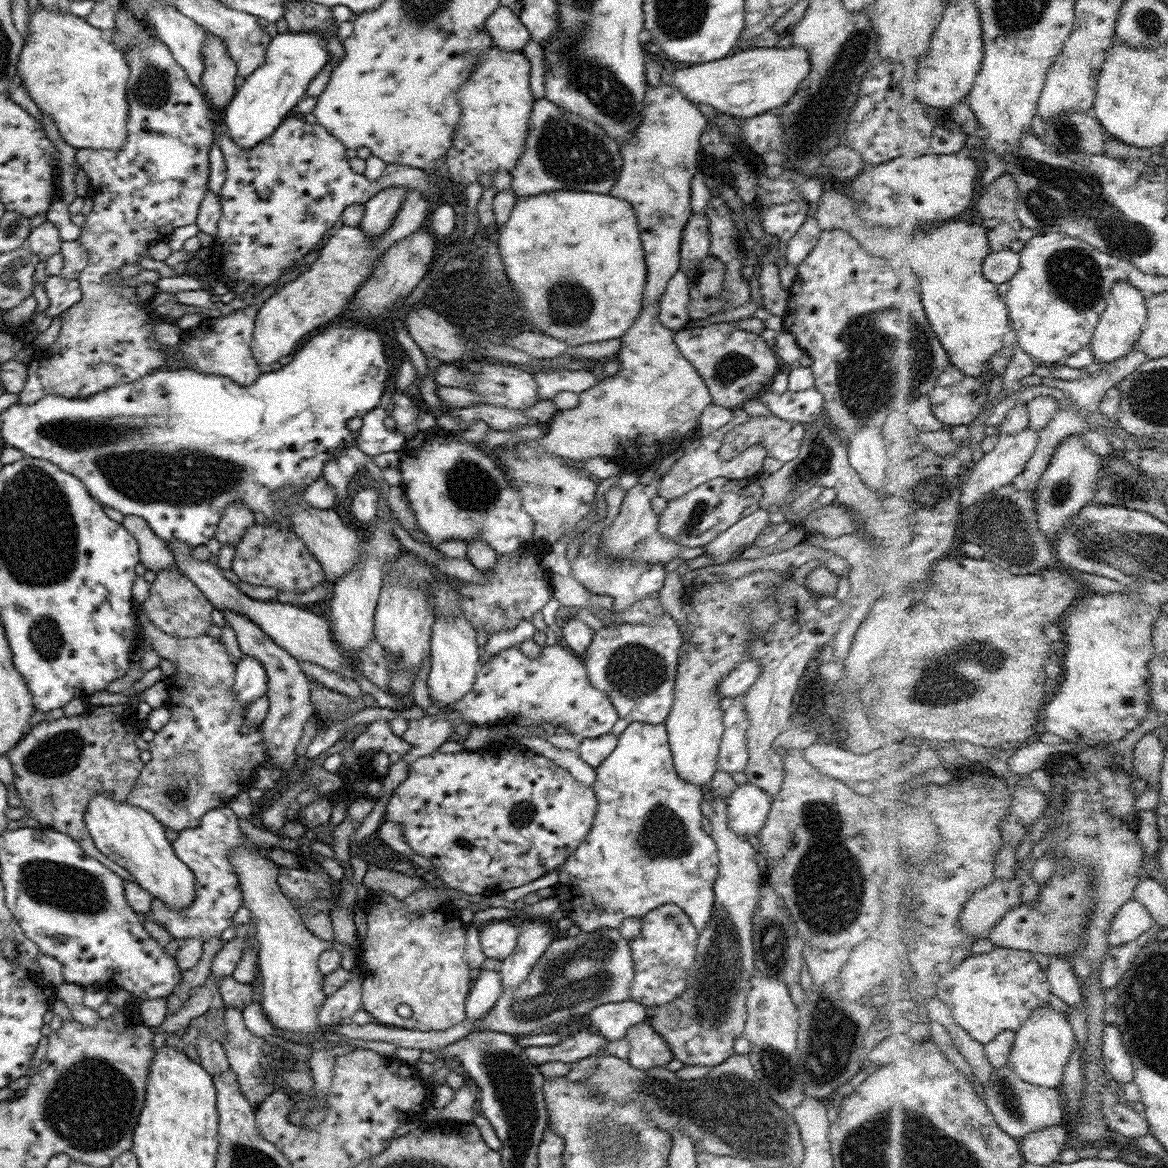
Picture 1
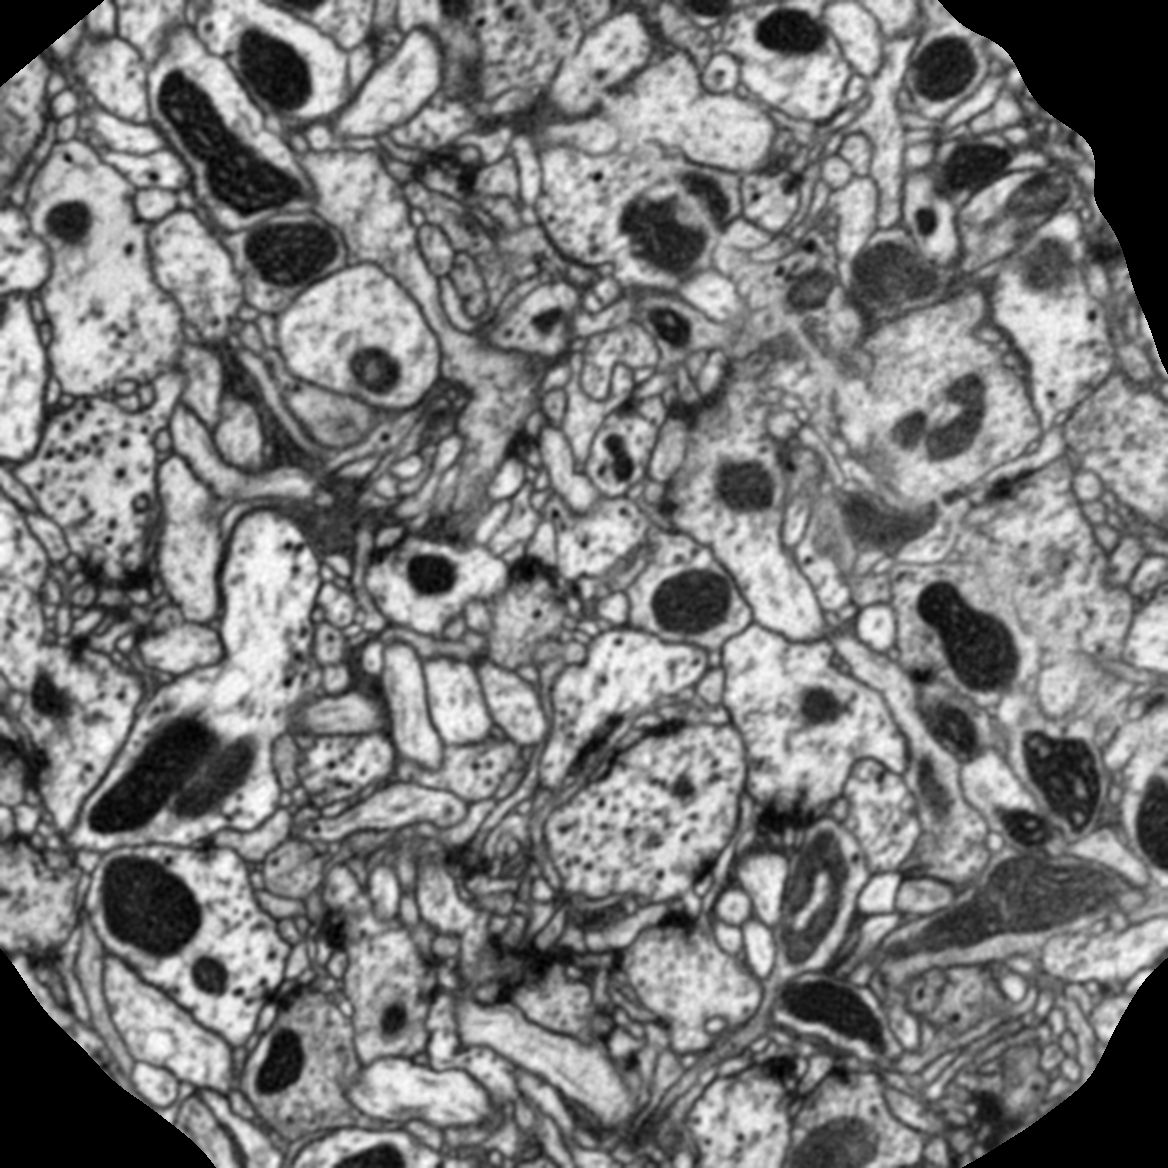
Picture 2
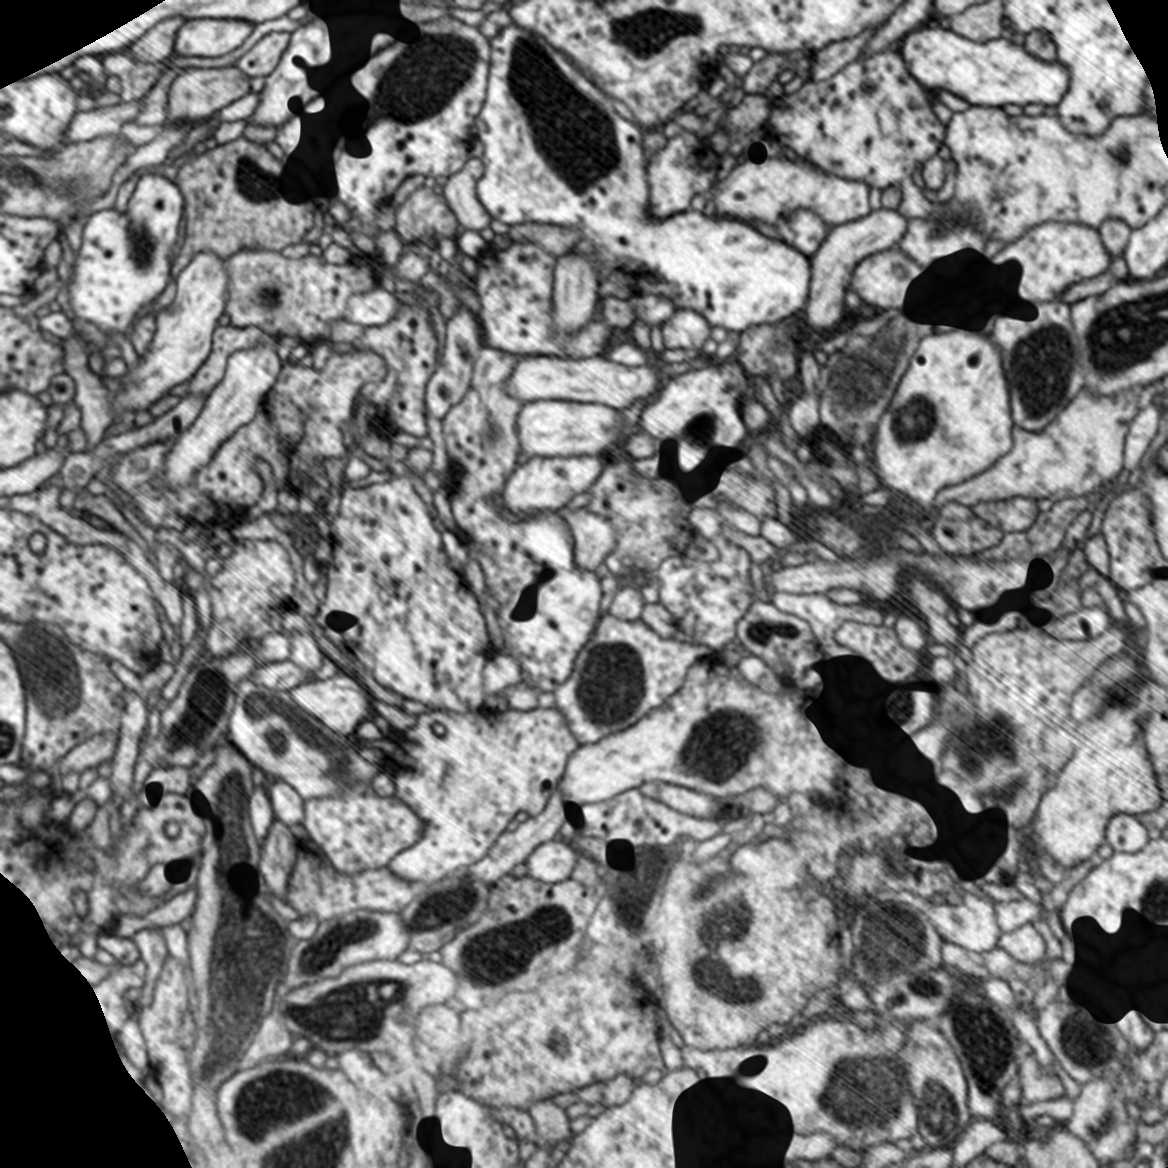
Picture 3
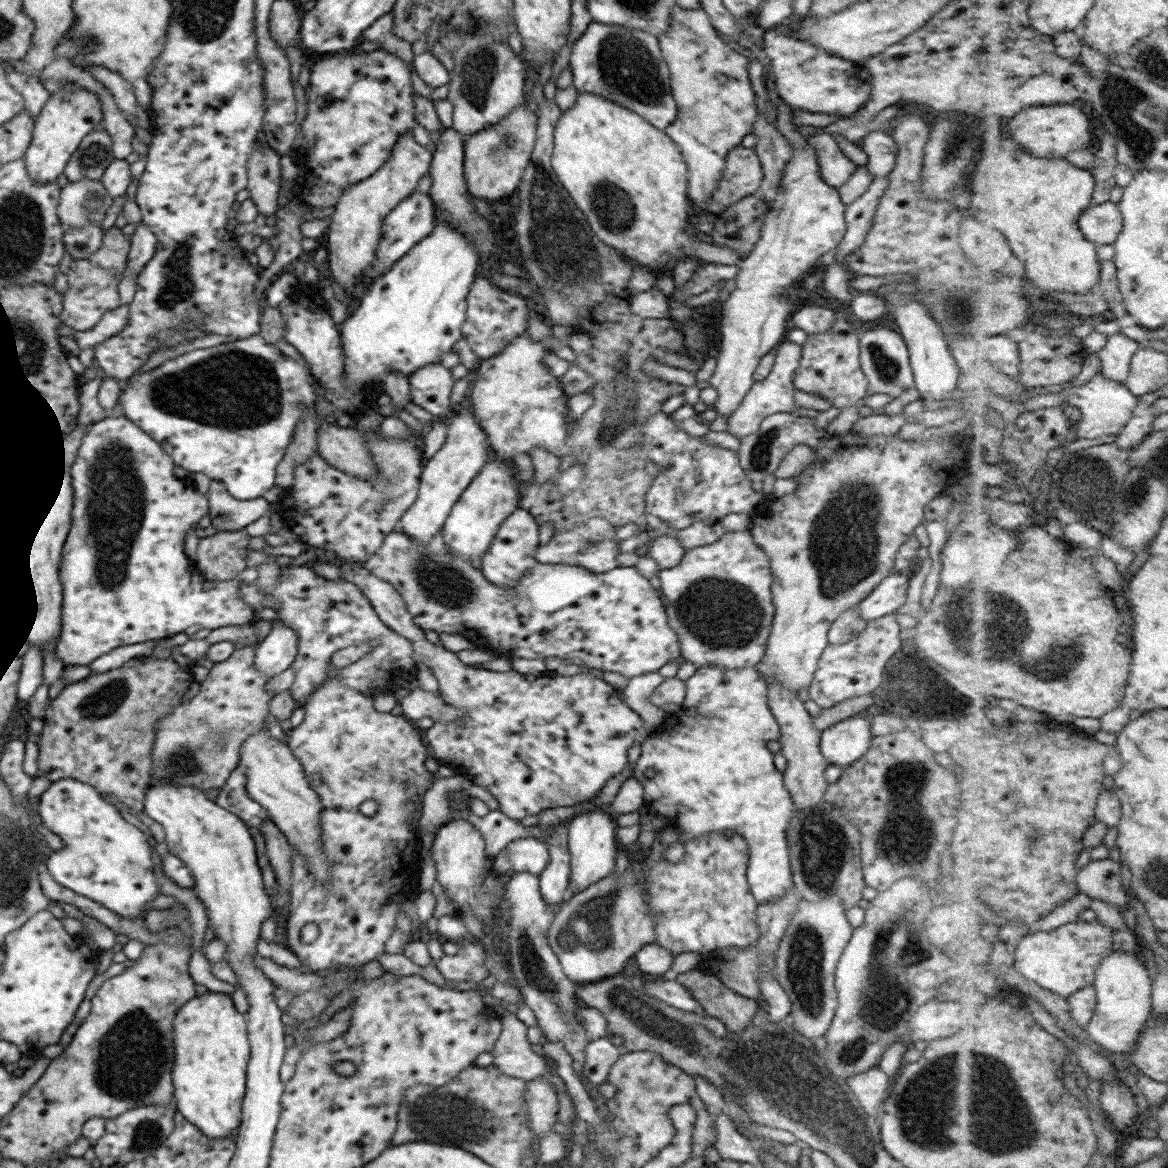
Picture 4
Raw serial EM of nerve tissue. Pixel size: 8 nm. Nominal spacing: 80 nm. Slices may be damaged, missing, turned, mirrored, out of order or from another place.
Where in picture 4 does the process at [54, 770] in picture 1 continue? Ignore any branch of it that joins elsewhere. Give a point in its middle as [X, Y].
[100, 732]

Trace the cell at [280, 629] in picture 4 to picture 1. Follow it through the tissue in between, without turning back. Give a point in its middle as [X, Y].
[251, 682]

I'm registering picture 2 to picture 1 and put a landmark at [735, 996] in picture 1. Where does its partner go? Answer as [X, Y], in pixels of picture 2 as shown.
[962, 801]

